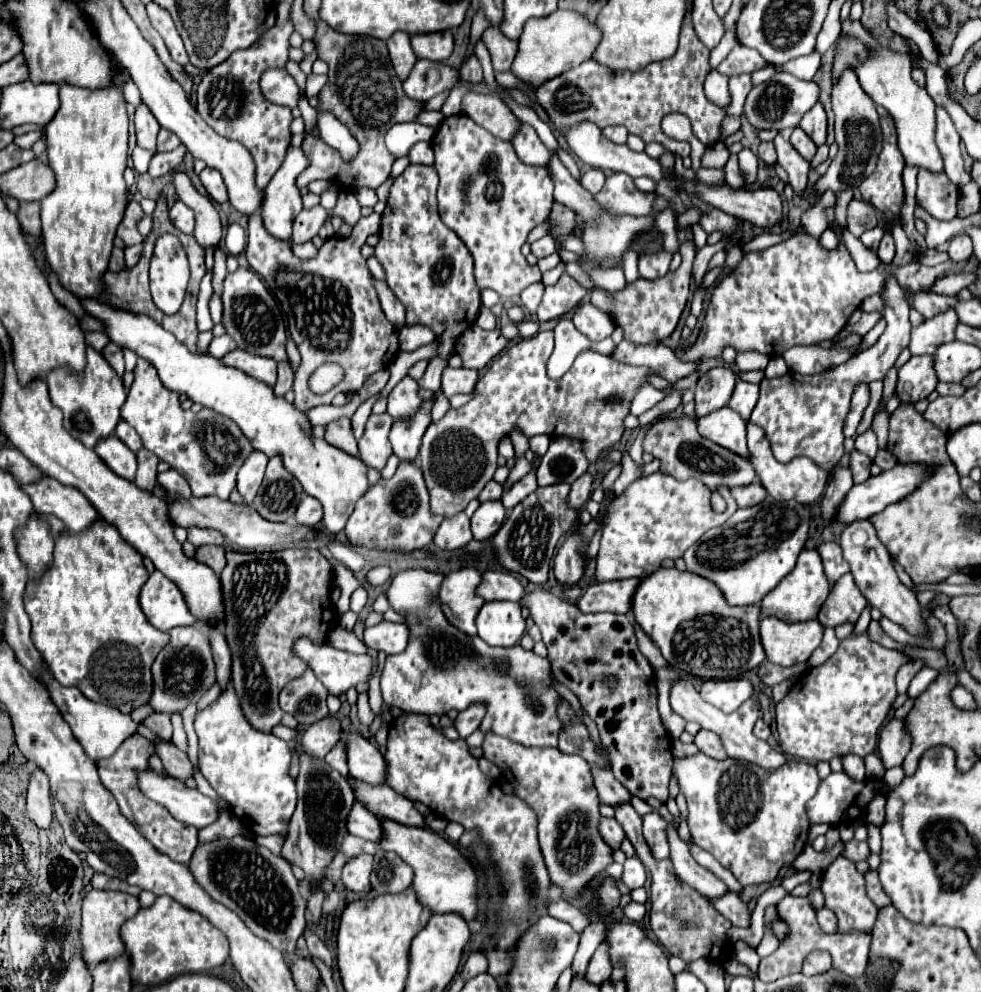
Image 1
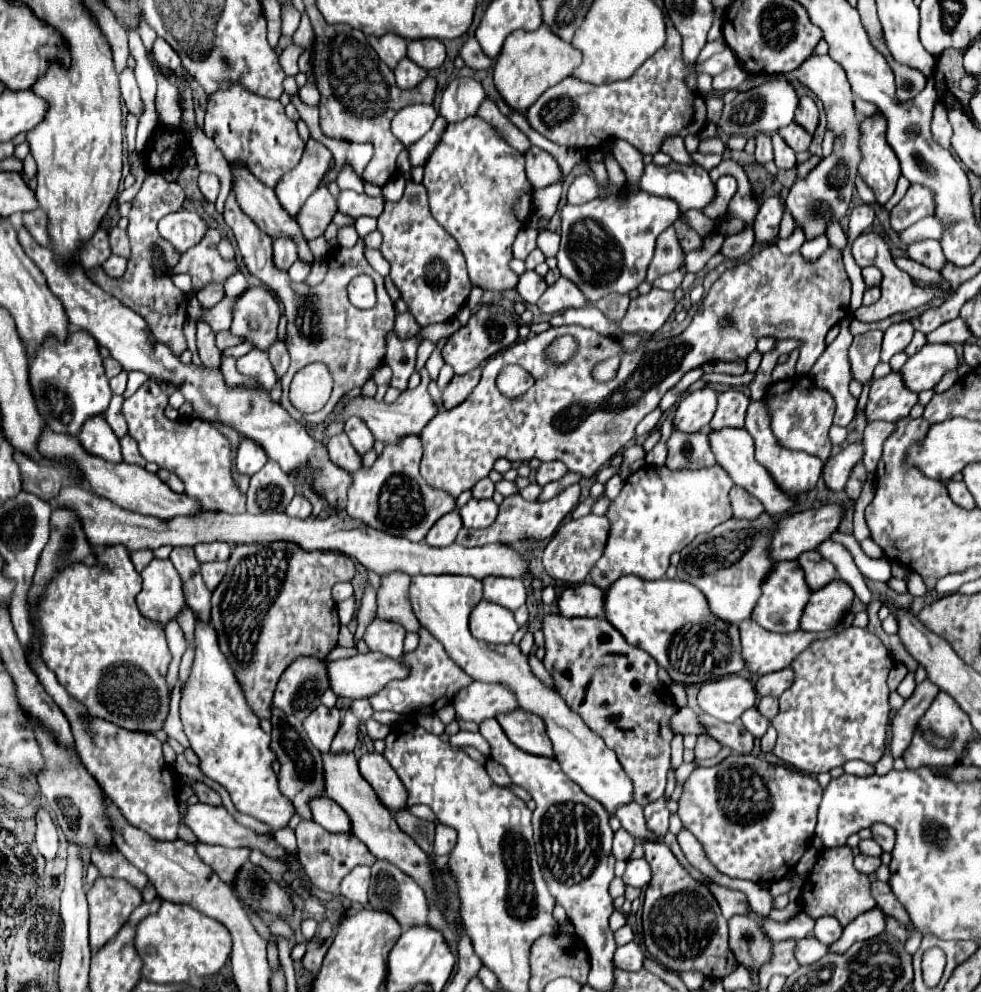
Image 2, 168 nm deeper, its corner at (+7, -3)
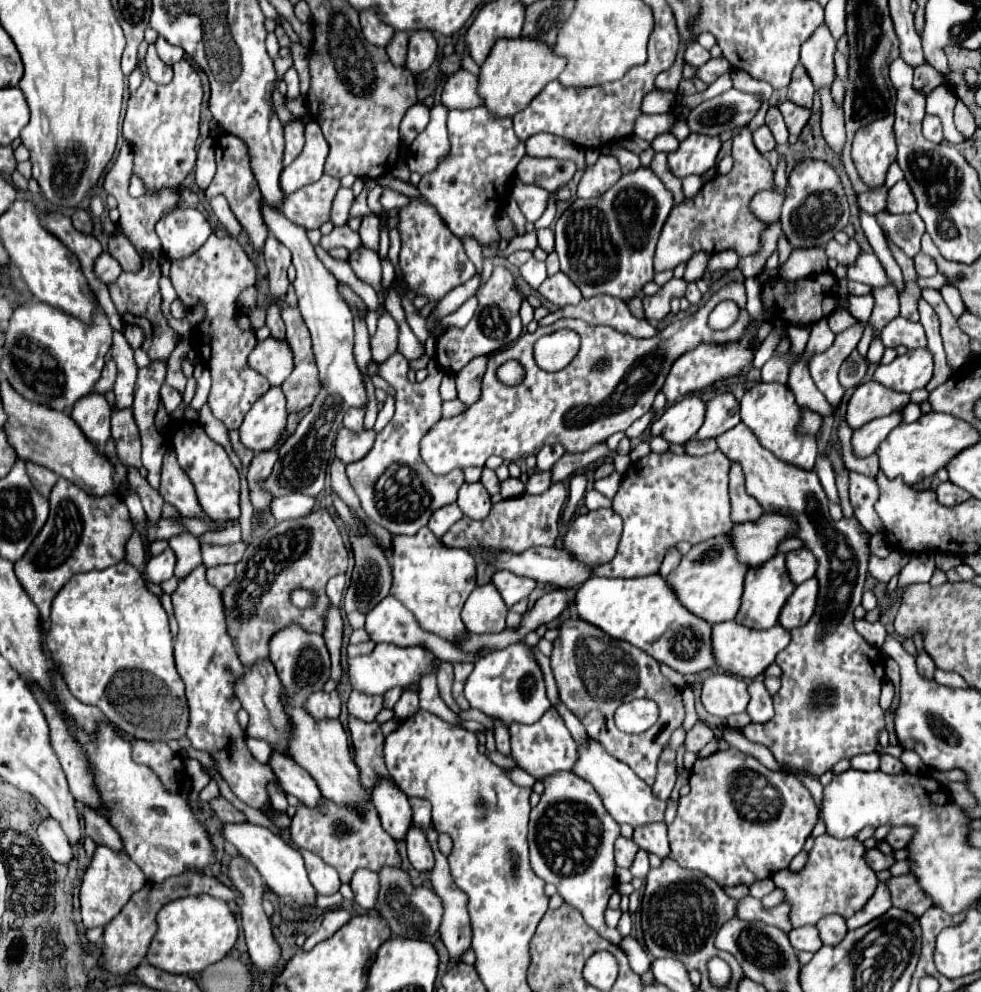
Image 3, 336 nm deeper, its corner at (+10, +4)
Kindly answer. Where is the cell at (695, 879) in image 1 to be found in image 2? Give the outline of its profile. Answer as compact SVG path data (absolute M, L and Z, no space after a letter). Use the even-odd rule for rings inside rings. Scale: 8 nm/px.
M706 882L706 886L710 886L710 890L714 892L714 898L718 900L718 906L722 910L722 916L728 920L730 916L736 914L746 914L748 910L748 902L746 896L738 890L730 890L724 886L718 886L716 882Z

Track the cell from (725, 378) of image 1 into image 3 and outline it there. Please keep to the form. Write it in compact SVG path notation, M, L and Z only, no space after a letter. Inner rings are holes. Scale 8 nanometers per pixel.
M697 395L681 397L677 403L665 409L661 417L657 417L651 425L651 435L663 437L667 443L683 445L703 425L705 403Z

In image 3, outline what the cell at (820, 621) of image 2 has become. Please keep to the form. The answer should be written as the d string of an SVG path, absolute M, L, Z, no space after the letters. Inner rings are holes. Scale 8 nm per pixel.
M811 577L807 583L797 585L795 593L787 599L787 605L783 605L783 613L779 613L779 625L785 629L795 629L799 625L805 625L817 605L817 579Z

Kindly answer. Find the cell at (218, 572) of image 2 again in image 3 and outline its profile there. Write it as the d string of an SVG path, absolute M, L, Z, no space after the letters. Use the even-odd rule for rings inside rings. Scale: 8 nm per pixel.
M219 565L213 569L207 569L207 581L217 587L217 589L225 589L231 581L235 579L235 567L233 565Z

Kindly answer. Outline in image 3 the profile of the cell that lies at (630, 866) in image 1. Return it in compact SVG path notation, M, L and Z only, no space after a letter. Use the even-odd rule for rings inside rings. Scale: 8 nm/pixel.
M639 849L637 857L635 857L635 861L631 865L631 873L633 873L633 877L639 877L639 879L647 877L647 873L649 873L649 855L643 849Z

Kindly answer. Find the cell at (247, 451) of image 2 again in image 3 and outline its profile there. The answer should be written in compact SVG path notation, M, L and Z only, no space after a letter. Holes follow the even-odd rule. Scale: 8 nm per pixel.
M271 387L245 415L239 429L241 443L255 453L275 447L287 427L287 415L289 413L281 387Z

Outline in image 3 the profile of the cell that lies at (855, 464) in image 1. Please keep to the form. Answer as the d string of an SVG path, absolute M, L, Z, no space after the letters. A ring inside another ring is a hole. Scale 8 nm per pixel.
M851 471L851 481L849 481L849 497L851 497L851 505L855 509L855 517L857 521L871 533L879 533L883 531L883 523L879 521L873 505L879 497L879 487L875 483L875 479L865 477L861 473L853 473Z

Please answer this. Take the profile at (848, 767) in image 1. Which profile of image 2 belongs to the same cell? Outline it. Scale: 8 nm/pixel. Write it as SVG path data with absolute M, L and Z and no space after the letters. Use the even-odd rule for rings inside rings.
M850 760L844 764L844 772L854 774L854 776L870 776L870 774L874 774L874 766L870 766L862 760Z

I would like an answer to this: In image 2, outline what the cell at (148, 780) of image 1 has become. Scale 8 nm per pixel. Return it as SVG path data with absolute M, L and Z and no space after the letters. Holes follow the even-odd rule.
M202 802L192 804L192 806L188 806L186 812L182 814L182 822L196 834L196 838L198 838L200 842L206 842L206 844L222 844L222 846L230 846L230 848L248 846L248 848L252 848L252 850L262 850L266 856L286 860L284 848L274 842L272 834L256 834L254 830L236 824L234 818L232 818L232 816L226 812L226 808L222 808L222 806L210 806L210 804L202 804Z

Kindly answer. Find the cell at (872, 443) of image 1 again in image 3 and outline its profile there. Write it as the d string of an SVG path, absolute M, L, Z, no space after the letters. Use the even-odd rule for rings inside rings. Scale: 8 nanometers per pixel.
M883 285L883 287L871 287L871 295L875 297L875 309L869 319L869 323L877 329L877 335L881 329L899 315L899 295L893 285Z

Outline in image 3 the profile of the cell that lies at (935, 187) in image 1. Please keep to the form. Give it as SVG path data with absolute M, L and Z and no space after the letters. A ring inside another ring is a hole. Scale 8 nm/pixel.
M899 181L889 189L889 203L887 203L887 211L889 213L911 213L917 209L915 197L907 185L907 181Z

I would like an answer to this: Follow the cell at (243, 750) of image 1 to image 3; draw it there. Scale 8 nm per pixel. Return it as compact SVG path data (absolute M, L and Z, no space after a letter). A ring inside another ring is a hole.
M199 565L193 569L193 573L179 579L171 599L175 619L179 623L179 633L175 639L175 665L185 681L191 713L187 737L195 749L209 751L217 759L219 775L245 805L261 809L269 801L267 783L277 781L277 777L269 765L261 765L253 759L245 745L245 731L235 717L237 709L241 709L241 703L235 697L233 683L243 673L243 665L227 633L221 591L207 583L205 567Z

